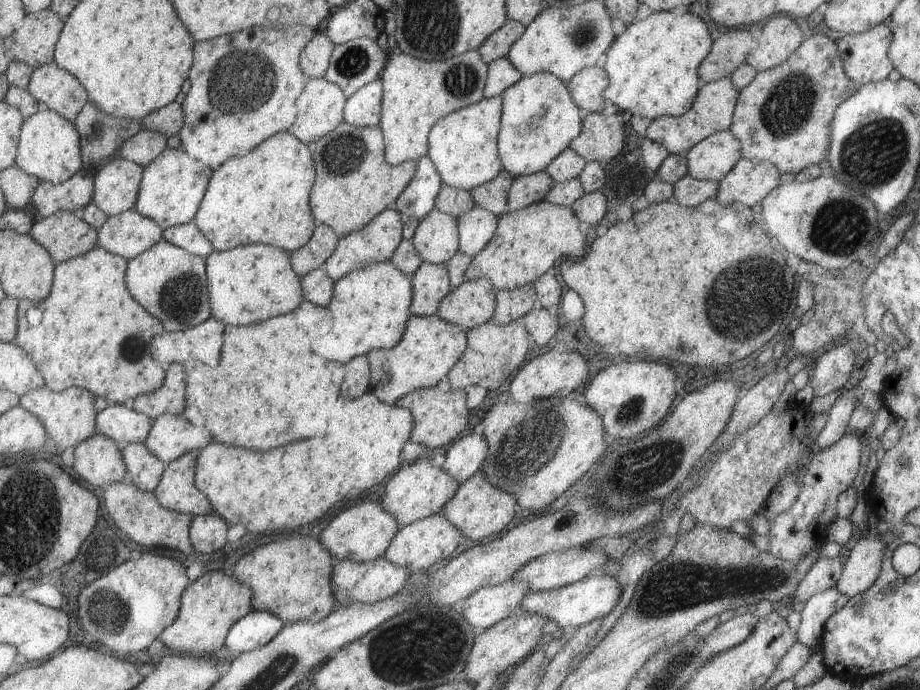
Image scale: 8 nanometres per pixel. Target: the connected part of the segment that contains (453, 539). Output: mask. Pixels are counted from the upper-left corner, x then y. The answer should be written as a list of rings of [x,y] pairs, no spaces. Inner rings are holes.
[[[441,514],[431,515],[399,528],[385,549],[383,558],[394,565],[409,570],[409,574],[413,571],[423,571],[431,564],[447,558],[462,538],[460,531],[447,522]]]

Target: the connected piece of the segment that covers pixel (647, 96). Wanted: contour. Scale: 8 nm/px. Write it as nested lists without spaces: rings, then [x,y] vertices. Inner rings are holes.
[[[653,11],[644,20],[626,25],[624,32],[614,38],[604,52],[606,59],[602,68],[607,73],[608,86],[601,96],[615,104],[621,112],[627,111],[650,121],[665,115],[681,116],[689,110],[699,90],[698,66],[709,54],[712,41],[705,23],[689,11],[680,16],[669,11]]]

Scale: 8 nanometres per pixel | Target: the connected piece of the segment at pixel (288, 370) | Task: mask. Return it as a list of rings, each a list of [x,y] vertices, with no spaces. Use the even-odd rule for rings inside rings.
[[[302,300],[295,310],[264,321],[227,326],[223,330],[223,346],[217,368],[209,368],[195,359],[182,363],[184,372],[185,406],[182,417],[197,428],[204,428],[212,442],[253,450],[271,450],[317,434],[333,414],[333,404],[339,396],[345,368],[315,356],[309,348],[311,334],[328,333],[332,320],[330,310]]]

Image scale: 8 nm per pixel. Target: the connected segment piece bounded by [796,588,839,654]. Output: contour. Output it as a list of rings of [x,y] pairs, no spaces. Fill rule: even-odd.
[[[835,588],[814,594],[800,612],[800,624],[796,632],[796,640],[807,646],[808,652],[815,652],[814,647],[821,638],[823,625],[833,611],[838,592]]]

